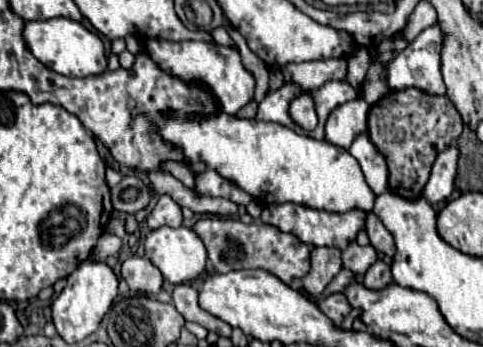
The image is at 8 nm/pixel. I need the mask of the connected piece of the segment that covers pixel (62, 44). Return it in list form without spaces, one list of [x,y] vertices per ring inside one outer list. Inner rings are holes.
[[[51,18],[51,20],[35,20],[25,22],[25,42],[31,54],[41,60],[47,68],[71,76],[71,78],[85,78],[93,74],[103,74],[107,70],[107,56],[101,38],[89,32],[83,24],[69,20],[69,18]]]

